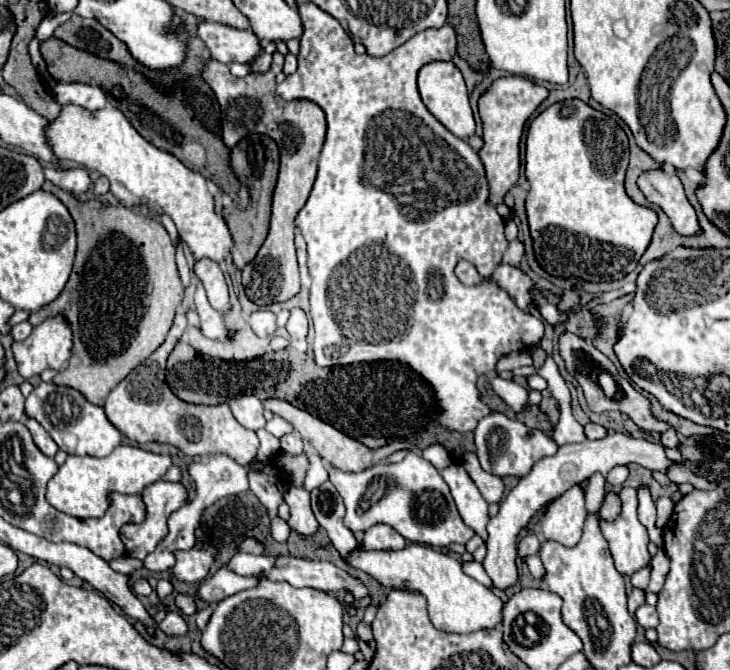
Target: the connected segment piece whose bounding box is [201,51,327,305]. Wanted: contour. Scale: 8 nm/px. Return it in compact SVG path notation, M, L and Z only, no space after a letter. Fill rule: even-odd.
M279 51L273 53L273 63L267 73L249 73L247 77L233 77L229 73L229 65L209 59L203 67L203 81L213 89L219 105L221 105L221 125L223 125L223 143L233 149L241 139L243 131L247 133L265 133L279 145L280 162L277 183L273 193L270 227L257 257L243 267L243 287L247 297L255 305L269 305L275 301L287 301L299 293L299 267L293 243L295 231L295 215L305 205L315 175L317 175L317 159L321 147L325 143L327 119L319 105L307 99L285 101L283 115L283 99L275 93L275 75L283 67L283 55Z

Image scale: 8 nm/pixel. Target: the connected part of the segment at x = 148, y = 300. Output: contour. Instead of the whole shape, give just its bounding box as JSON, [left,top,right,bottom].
[27,203,183,405]

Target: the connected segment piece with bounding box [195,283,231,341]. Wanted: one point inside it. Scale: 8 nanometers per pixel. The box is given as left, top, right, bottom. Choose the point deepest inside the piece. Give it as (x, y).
(212, 325)

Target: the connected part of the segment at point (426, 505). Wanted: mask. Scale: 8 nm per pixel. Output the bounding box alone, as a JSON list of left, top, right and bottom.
[329,453,473,547]

